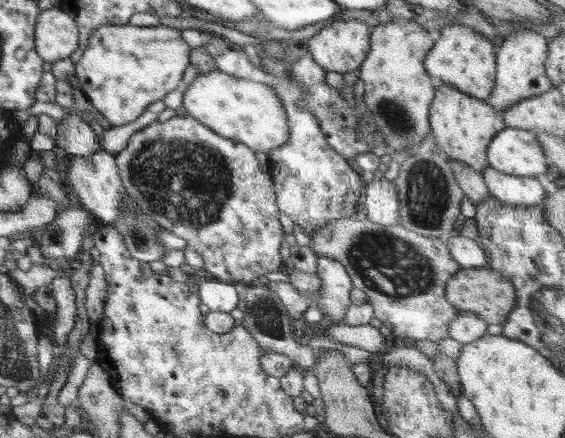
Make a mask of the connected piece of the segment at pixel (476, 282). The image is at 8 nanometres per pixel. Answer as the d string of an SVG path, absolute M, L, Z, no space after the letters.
M461 268L445 287L445 298L459 312L473 312L487 325L504 325L517 304L517 293L512 282L492 268Z

